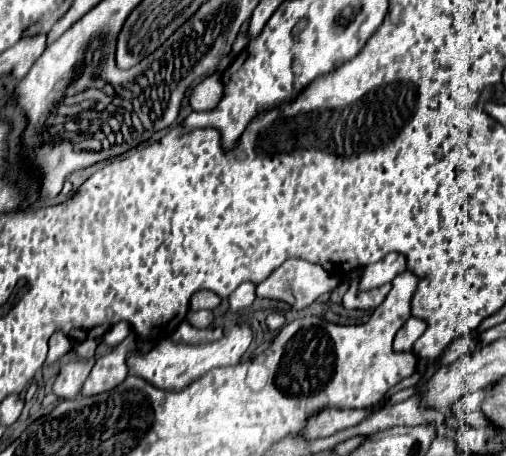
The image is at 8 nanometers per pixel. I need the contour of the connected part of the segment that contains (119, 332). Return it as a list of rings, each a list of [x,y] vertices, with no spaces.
[[[121,321],[121,323],[117,323],[117,325],[113,325],[107,333],[105,333],[105,337],[103,337],[103,343],[107,343],[109,347],[115,347],[120,344],[127,335],[131,333],[131,327],[129,327],[129,323],[125,323],[125,321]]]

